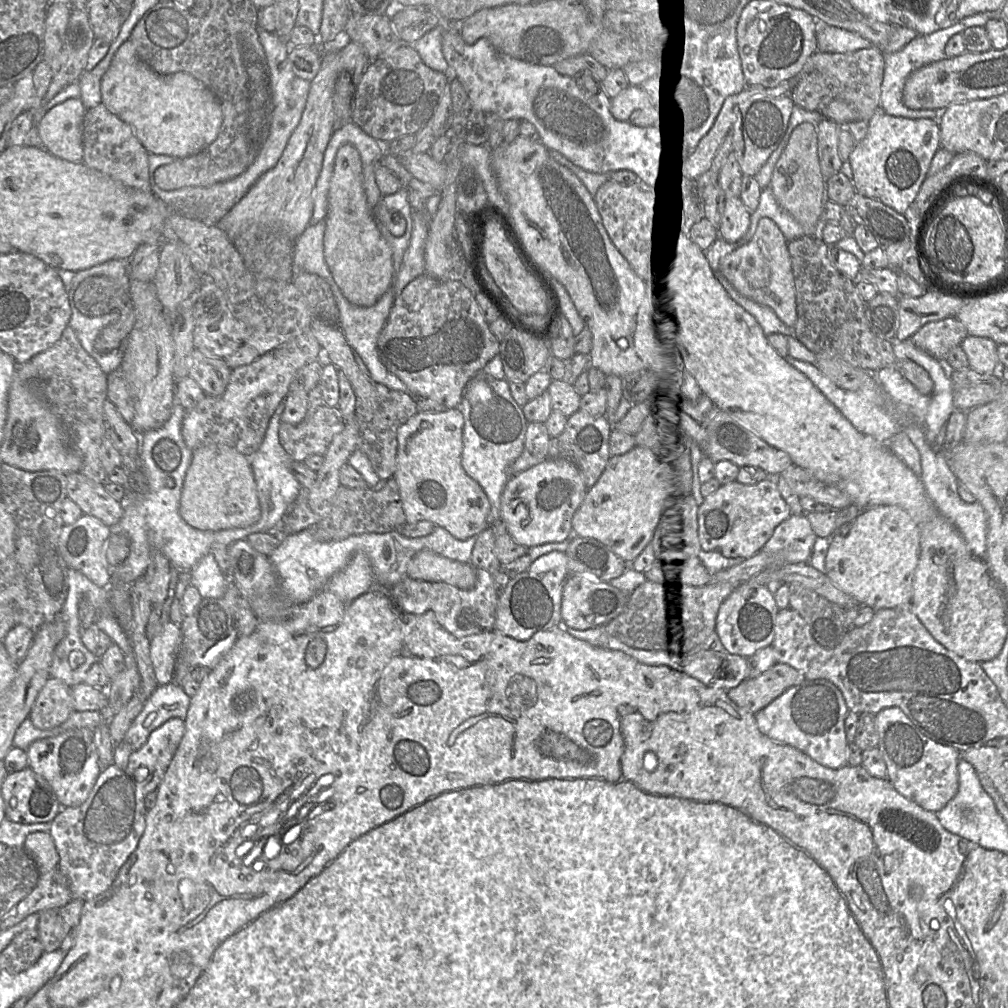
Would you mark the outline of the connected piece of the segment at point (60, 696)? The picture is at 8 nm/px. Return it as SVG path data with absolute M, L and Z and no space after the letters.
M50 677L39 692L29 718L40 730L49 730L64 723L74 711L71 687Z

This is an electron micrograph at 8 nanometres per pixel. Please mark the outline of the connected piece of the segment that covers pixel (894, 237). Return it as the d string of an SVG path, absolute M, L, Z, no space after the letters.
M856 192L844 208L854 224L870 230L883 248L910 240L910 227L904 214L899 214L877 199Z

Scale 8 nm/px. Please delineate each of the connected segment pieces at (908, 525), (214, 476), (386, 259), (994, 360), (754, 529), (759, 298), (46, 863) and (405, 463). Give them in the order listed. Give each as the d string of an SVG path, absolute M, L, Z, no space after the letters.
M880 505L862 510L852 523L838 529L830 537L825 558L825 575L858 604L871 607L875 611L894 608L911 601L919 556L919 529L910 514L897 505Z
M207 444L194 450L181 492L179 514L188 525L202 531L246 528L256 523L260 506L248 458L221 444Z
M351 144L342 145L335 156L328 191L328 210L323 237L325 262L337 286L352 304L369 307L392 282L392 251L370 214L362 186L362 162Z
M967 335L960 345L966 353L970 369L980 374L998 373L1000 368L998 345L993 340Z
M774 477L751 485L736 480L720 485L707 497L700 498L695 507L699 546L705 552L718 552L727 558L749 558L761 551L774 529L790 515Z
M762 218L752 239L726 255L720 270L743 296L771 308L787 326L797 322L796 289L788 242L779 227L769 218Z
M49 832L30 833L25 839L23 848L36 863L39 874L58 867L59 855Z
M459 408L441 412L417 413L397 429L397 457L394 477L398 483L406 523L428 520L445 528L455 538L466 540L478 535L488 525L491 505L480 484L471 478L461 464L464 415Z

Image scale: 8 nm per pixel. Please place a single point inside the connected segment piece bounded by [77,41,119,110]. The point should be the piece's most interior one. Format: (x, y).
(90, 81)

